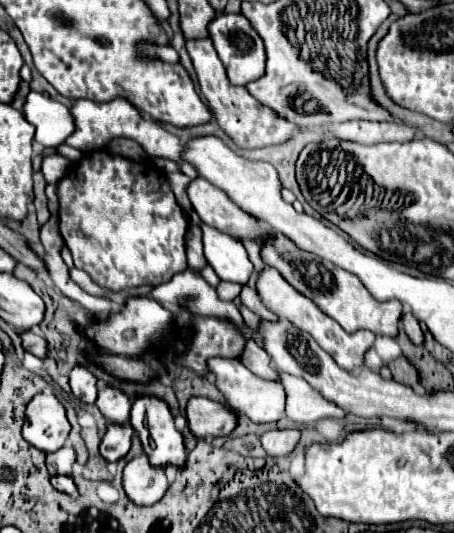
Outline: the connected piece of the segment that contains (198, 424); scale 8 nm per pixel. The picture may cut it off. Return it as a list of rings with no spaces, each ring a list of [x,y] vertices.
[[[192,397],[186,407],[190,431],[204,439],[208,435],[230,435],[238,425],[238,415],[228,403],[218,403],[206,397]]]

